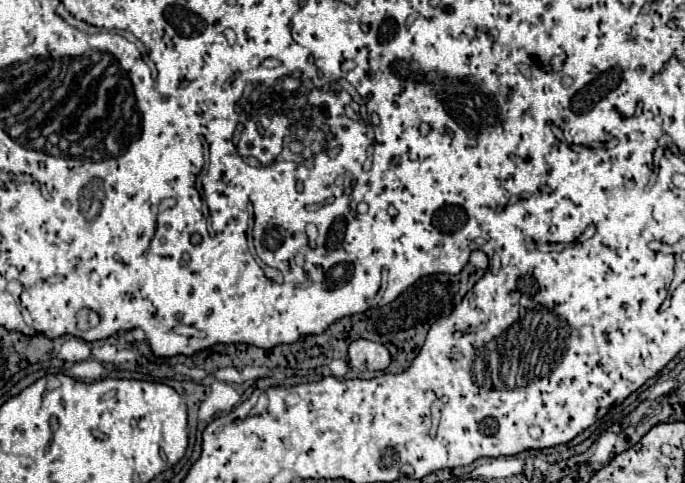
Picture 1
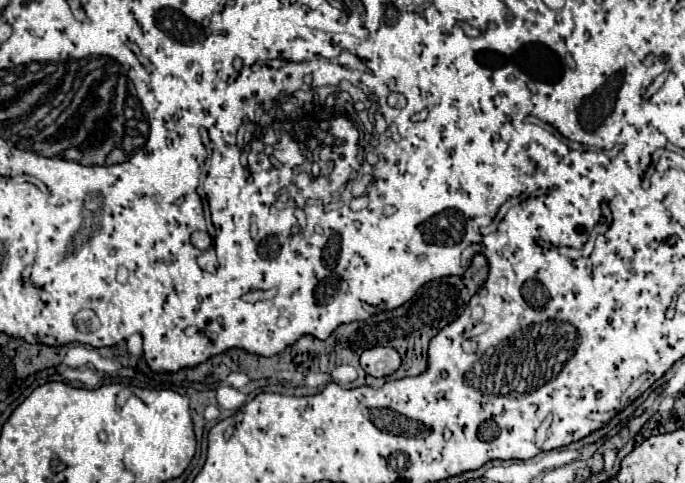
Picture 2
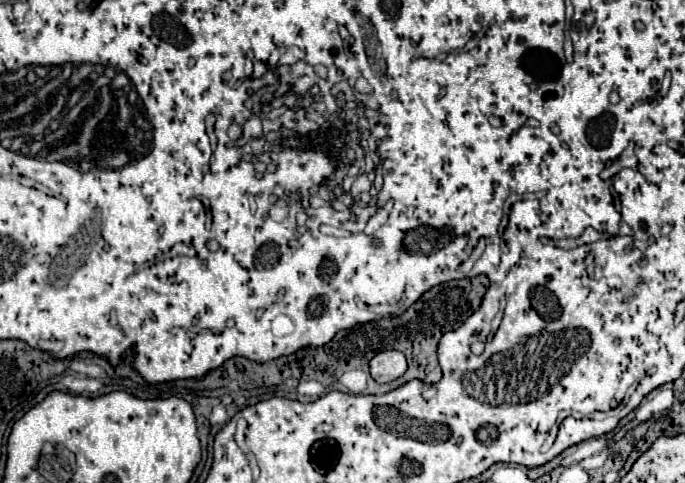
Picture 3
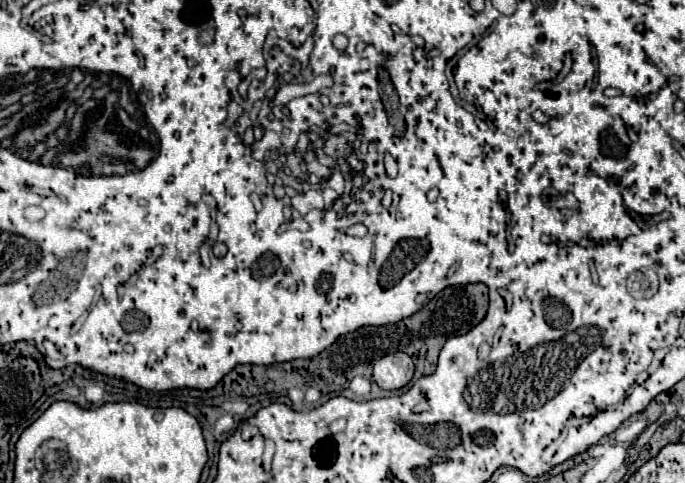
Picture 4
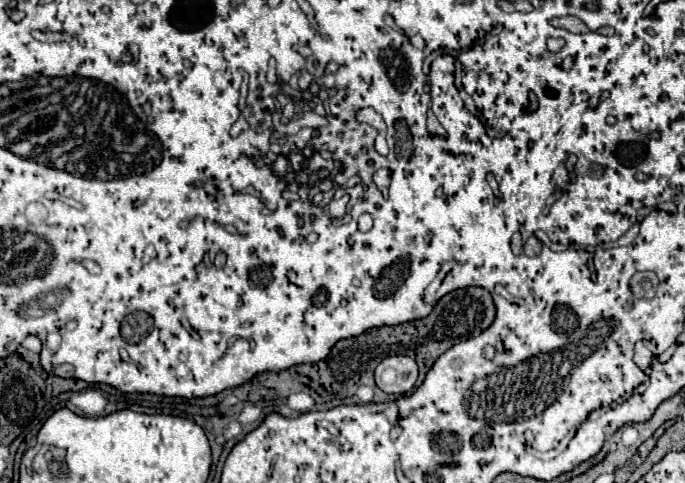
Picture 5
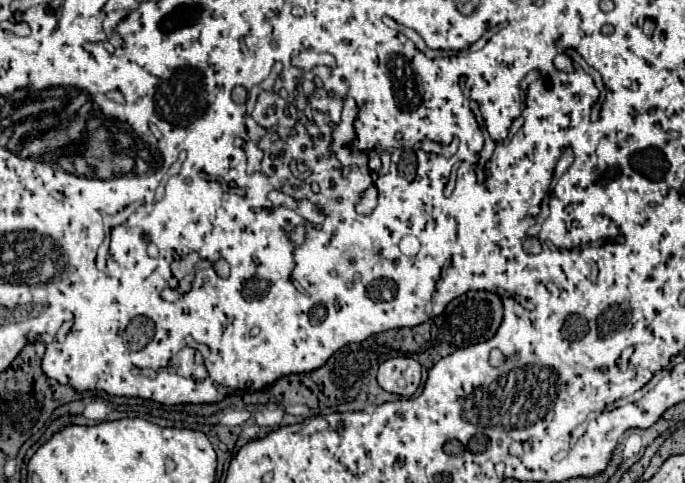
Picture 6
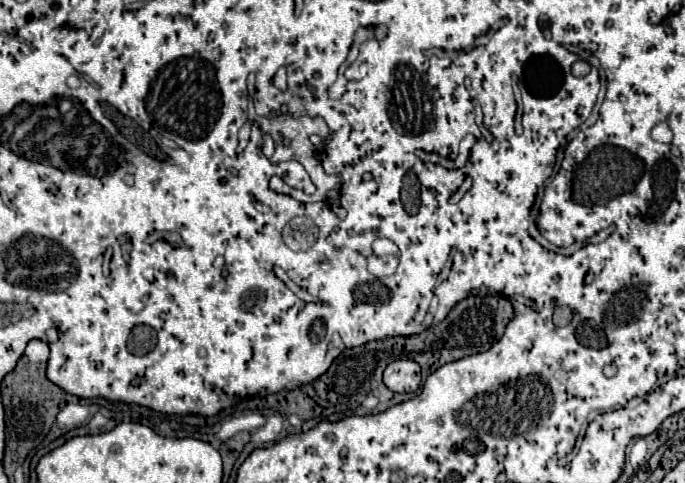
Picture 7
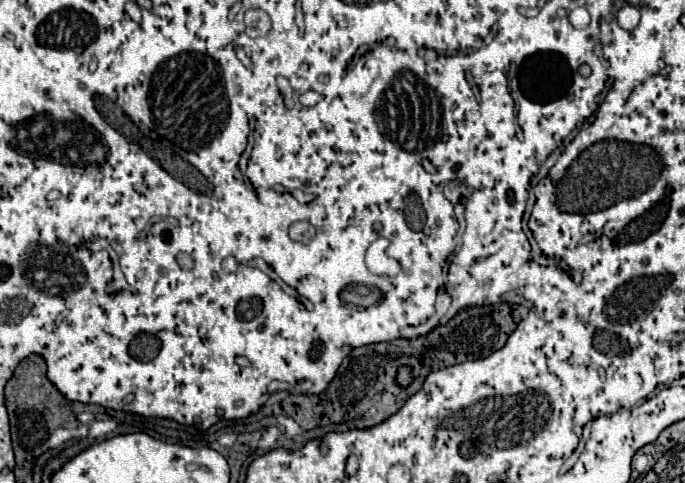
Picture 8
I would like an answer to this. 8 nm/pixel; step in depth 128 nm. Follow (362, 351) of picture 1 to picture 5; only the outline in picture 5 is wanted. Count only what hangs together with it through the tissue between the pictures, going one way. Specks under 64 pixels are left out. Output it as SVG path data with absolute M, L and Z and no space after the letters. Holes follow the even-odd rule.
M410 356L384 358L374 372L376 386L388 394L406 394L418 380L418 366Z

